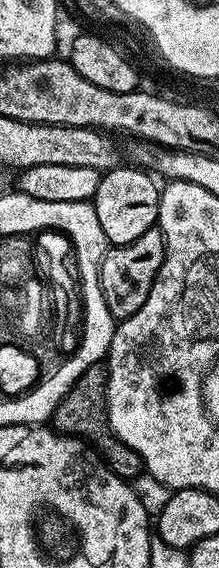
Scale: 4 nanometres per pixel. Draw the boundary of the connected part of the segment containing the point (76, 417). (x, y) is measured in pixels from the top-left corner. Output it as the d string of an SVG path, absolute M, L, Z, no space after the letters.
M103 364L90 367L76 380L74 387L62 399L62 403L58 403L50 425L57 433L67 433L71 436L81 438L88 443L97 443L96 441L100 441L101 446L99 445L99 448L102 450L104 464L114 470L119 477L133 479L144 473L144 464L135 451L123 445L116 437L110 435L110 430L106 424L106 413L102 408L106 401L107 392L107 368Z

